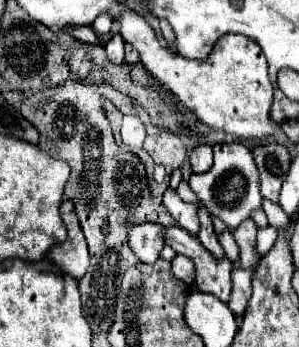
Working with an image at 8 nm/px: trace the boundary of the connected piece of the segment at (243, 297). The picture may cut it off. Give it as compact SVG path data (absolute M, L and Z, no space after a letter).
M239 266L233 270L233 294L229 298L229 308L237 318L241 318L247 310L247 304L252 293L253 272Z

